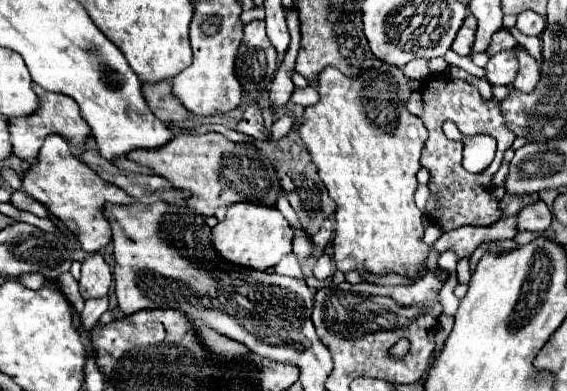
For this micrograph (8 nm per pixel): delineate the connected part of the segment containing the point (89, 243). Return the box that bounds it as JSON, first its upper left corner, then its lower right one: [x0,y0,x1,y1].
[23,136,135,252]

